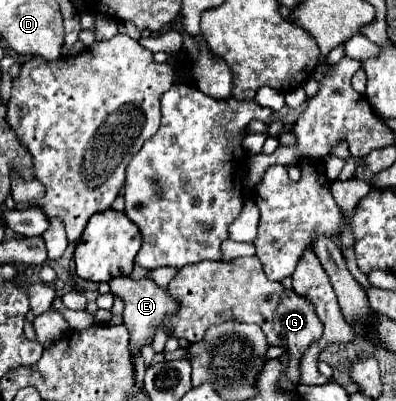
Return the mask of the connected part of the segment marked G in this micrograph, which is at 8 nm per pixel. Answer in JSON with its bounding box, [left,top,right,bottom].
[168,255,322,383]

